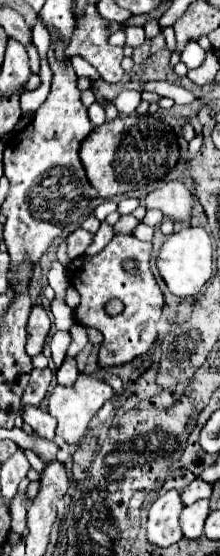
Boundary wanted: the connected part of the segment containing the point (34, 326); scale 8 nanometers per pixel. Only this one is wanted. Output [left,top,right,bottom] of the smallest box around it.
[26,306,50,356]

